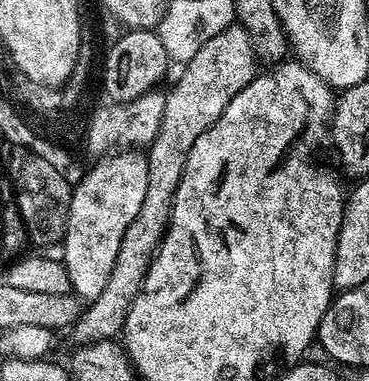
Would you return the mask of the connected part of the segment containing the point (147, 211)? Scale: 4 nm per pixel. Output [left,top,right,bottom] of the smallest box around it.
[72,23,256,345]

